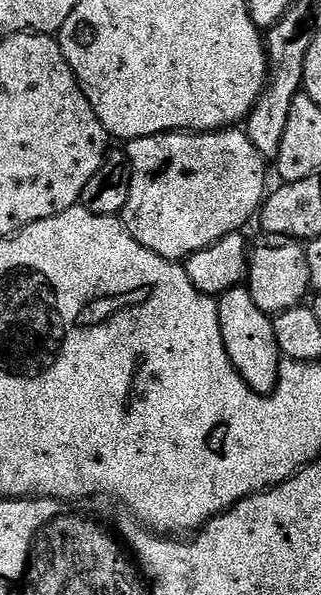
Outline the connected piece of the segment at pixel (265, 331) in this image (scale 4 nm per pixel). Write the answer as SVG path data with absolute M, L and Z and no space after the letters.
M243 286L222 293L217 300L217 311L219 333L231 364L253 391L270 393L279 380L281 363L281 353L277 346L277 334L272 317L260 310L257 302L253 302L250 291Z

